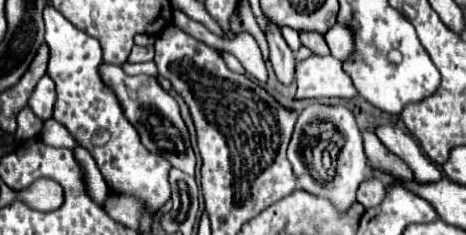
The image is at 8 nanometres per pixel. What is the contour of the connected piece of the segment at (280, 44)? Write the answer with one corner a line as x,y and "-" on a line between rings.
270,24
270,32
266,36
268,36
268,44
270,44
270,64
272,64
274,72
276,72
276,78
278,78
278,82
288,86
296,76
294,52
284,42
278,26

